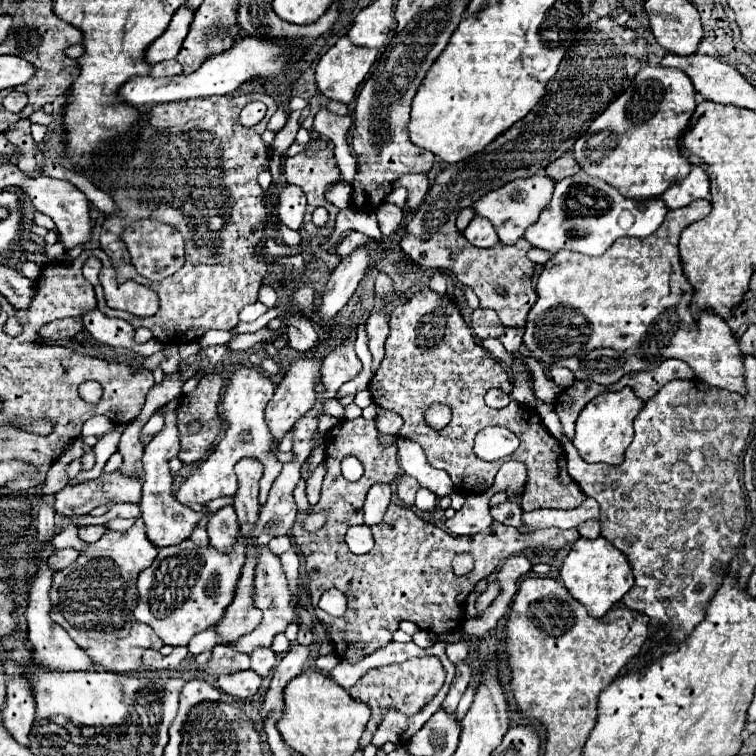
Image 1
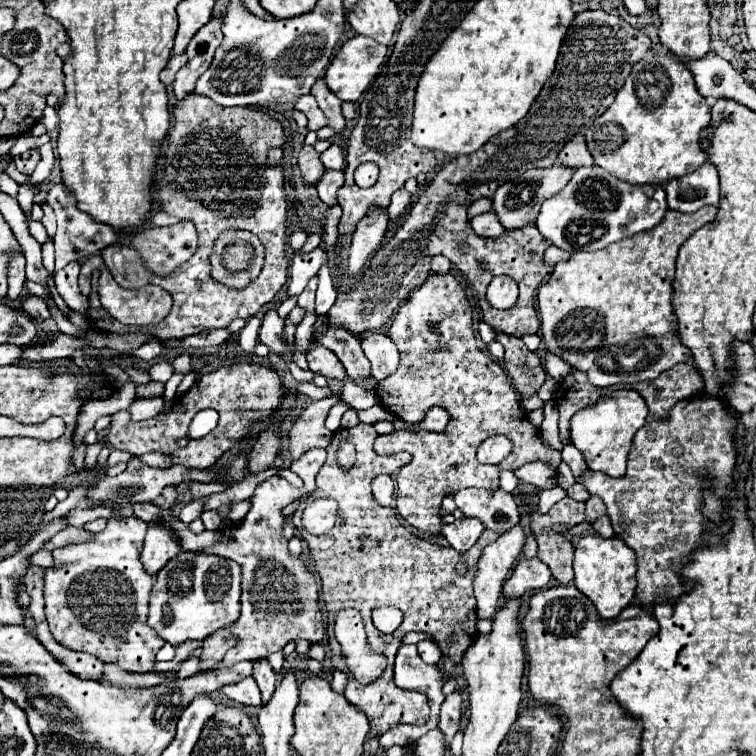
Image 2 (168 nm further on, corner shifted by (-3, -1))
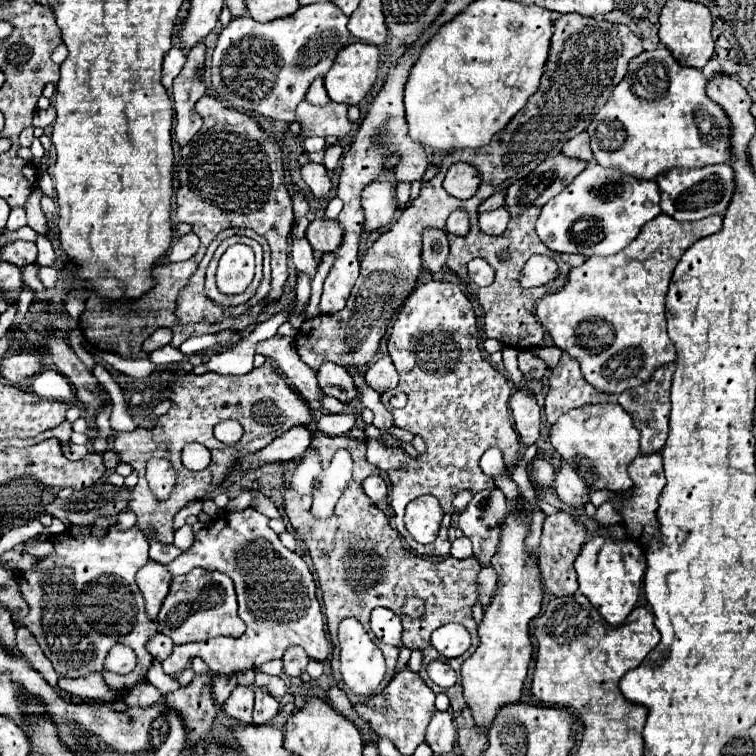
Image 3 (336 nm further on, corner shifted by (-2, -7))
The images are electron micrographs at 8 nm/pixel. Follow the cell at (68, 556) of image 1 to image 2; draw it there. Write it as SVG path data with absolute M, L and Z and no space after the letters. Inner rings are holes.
M37 550L37 552L31 556L31 564L33 564L33 566L41 566L41 568L49 568L49 566L53 566L53 556L51 556L51 552L47 552L47 550Z

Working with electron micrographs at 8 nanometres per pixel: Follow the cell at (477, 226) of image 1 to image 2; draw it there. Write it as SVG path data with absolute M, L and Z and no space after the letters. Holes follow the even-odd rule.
M485 212L485 214L475 216L475 218L471 220L471 226L473 226L473 230L475 230L479 236L485 236L485 238L501 236L503 230L505 230L495 212Z

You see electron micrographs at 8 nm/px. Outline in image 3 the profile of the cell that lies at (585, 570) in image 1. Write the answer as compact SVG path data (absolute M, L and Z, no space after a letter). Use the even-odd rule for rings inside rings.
M598 536L588 540L580 554L574 560L574 568L578 574L578 584L580 592L594 604L594 608L602 614L602 618L612 624L620 626L626 616L634 610L644 572L646 572L646 558L640 546L636 546L634 540L620 540L614 542L610 538Z

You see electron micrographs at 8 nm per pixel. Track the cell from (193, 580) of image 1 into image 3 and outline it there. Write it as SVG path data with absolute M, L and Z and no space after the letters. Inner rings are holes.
M194 568L188 574L174 576L170 582L170 592L158 614L158 632L172 638L174 644L200 642L216 636L240 636L244 632L244 622L238 616L232 578L204 568Z

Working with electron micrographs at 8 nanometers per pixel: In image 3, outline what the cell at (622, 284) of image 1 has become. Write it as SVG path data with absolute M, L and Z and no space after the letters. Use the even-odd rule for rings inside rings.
M660 214L652 222L648 222L640 230L638 238L630 242L624 250L612 256L586 258L582 266L572 268L568 272L566 284L558 292L548 294L538 302L536 316L542 322L542 326L550 332L556 346L568 352L574 360L578 358L584 380L592 384L598 392L622 394L626 390L632 390L636 388L632 384L632 378L636 378L640 384L646 384L652 378L652 372L656 372L656 368L676 360L676 350L666 334L666 318L664 318L664 298L668 292L668 284L674 266L678 264L684 250L690 248L696 240L718 232L720 228L722 228L722 216L718 214L688 224L680 224L678 220Z

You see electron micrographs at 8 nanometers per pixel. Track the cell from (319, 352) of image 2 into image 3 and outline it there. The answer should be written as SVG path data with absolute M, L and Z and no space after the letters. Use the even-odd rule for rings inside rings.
M324 362L320 366L320 370L316 372L316 378L318 378L318 384L324 394L334 396L340 402L350 402L356 398L356 386L344 366Z

